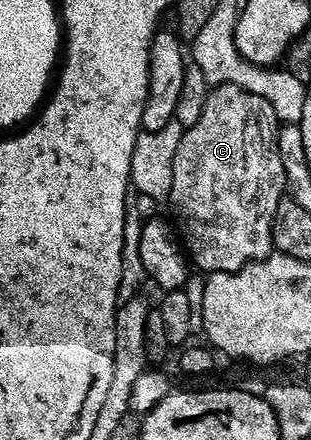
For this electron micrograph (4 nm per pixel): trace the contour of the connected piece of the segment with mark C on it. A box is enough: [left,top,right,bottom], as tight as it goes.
[167,85,275,273]

